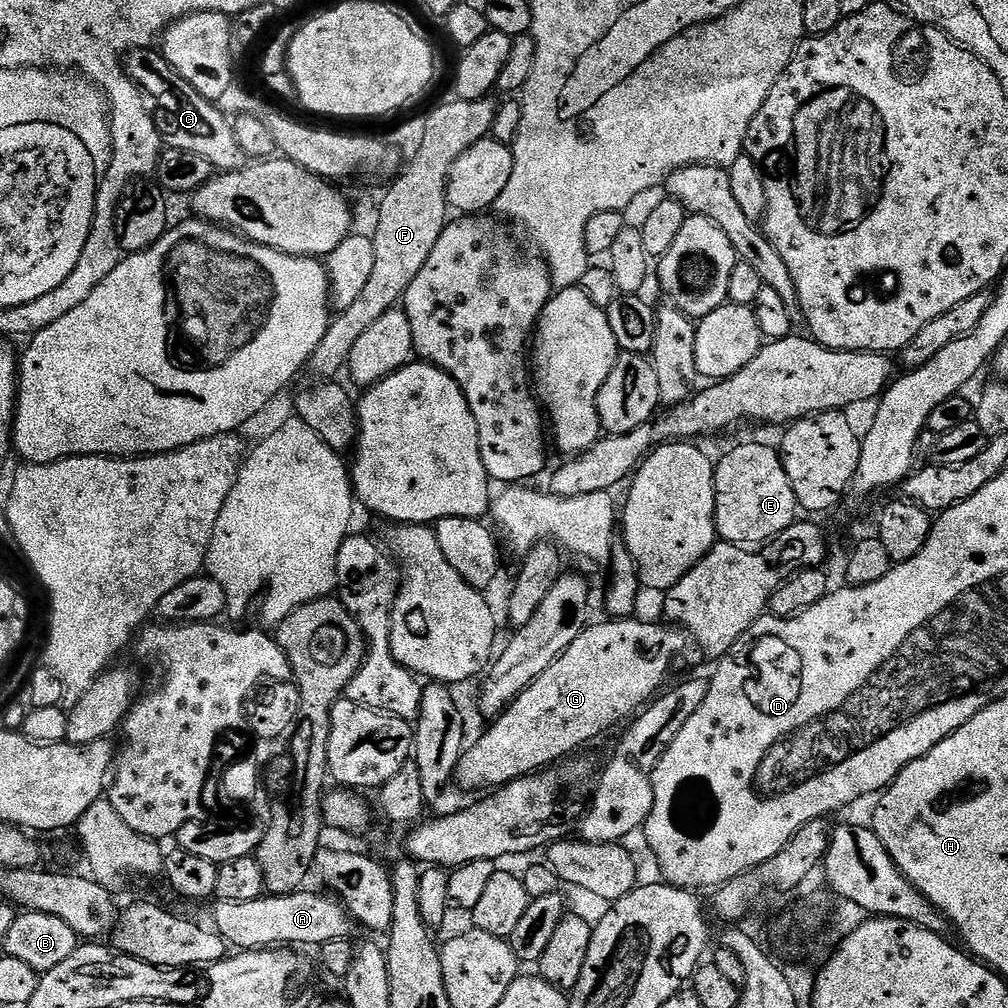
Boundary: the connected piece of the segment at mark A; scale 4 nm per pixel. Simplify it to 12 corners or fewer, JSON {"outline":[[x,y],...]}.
{"outline":[[331,895],[216,900],[211,923],[236,950],[349,939]]}

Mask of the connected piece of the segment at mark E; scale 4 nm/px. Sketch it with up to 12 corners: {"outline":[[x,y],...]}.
{"outline":[[740,444],[716,469],[716,535],[763,546],[797,523],[775,447]]}

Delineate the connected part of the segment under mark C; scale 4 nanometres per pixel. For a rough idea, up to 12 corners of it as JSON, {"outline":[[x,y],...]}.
{"outline":[[133,48],[122,67],[154,104],[167,147],[213,169],[245,163],[232,120],[166,62]]}

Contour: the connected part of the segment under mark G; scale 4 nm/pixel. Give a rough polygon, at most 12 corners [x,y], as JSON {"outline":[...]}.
{"outline":[[589,623],[473,744],[495,790],[571,757],[669,683],[685,633]]}

